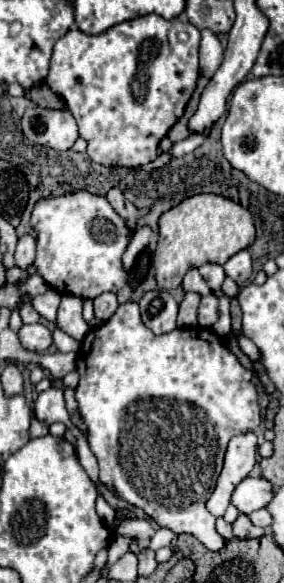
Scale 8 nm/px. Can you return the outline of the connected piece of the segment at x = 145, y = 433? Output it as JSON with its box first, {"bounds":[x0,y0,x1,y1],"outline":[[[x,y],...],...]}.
{"bounds":[74,302,260,552],"outline":[[[126,302],[122,306],[118,306],[116,314],[106,320],[104,324],[100,324],[96,330],[92,328],[92,332],[86,334],[86,338],[80,342],[80,350],[78,350],[78,358],[76,358],[76,368],[80,374],[80,382],[74,390],[74,398],[78,402],[78,414],[82,418],[82,422],[86,424],[86,434],[88,434],[88,444],[92,454],[98,458],[98,466],[100,466],[100,484],[104,484],[110,492],[114,492],[118,498],[126,500],[128,504],[142,508],[158,526],[170,528],[176,534],[192,534],[196,536],[208,550],[216,552],[220,550],[226,540],[218,536],[214,522],[216,518],[206,510],[206,500],[210,498],[216,480],[220,476],[222,464],[224,464],[224,454],[226,454],[226,446],[228,440],[234,434],[242,434],[242,432],[252,432],[258,428],[260,424],[260,406],[258,406],[258,396],[256,396],[256,388],[252,384],[252,372],[246,370],[238,358],[222,344],[220,336],[216,332],[212,332],[210,328],[176,328],[170,334],[162,334],[156,336],[152,334],[152,330],[148,330],[142,320],[140,320],[140,310],[136,302]]]}

